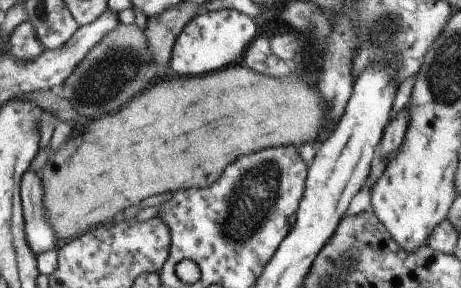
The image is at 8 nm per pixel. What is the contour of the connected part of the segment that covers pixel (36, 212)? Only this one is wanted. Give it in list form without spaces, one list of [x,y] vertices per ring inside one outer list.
[[[28,170],[20,182],[20,204],[24,216],[24,238],[34,257],[56,246],[56,234],[46,218],[42,206],[42,184],[40,178]]]

